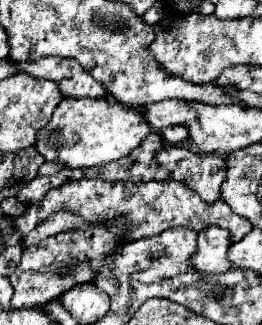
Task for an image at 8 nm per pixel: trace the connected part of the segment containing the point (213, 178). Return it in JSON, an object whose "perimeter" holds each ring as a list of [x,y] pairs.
{"perimeter":[[[168,146],[156,154],[156,160],[172,172],[172,180],[198,192],[202,200],[214,202],[220,198],[220,186],[226,178],[226,162],[220,156]]]}

